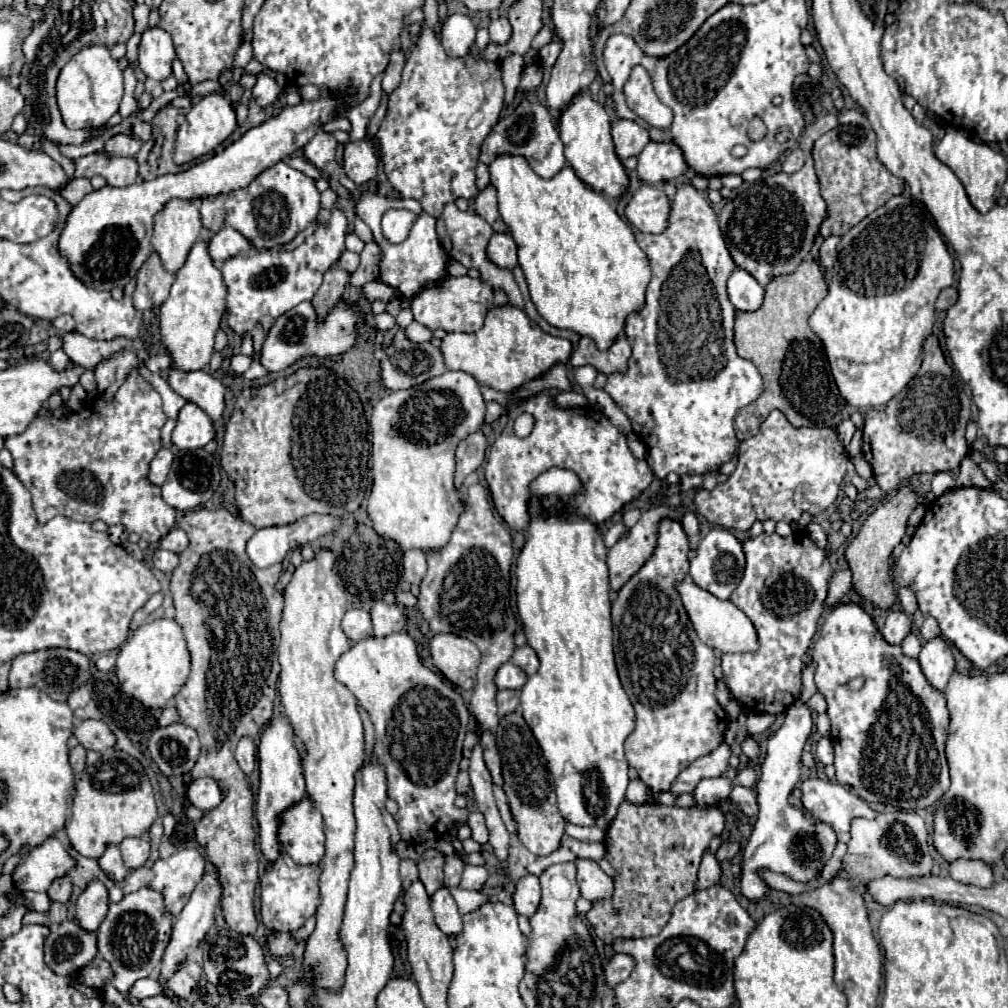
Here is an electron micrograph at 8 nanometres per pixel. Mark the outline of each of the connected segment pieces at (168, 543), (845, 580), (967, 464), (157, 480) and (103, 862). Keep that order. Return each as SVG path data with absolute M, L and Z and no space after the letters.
M171 528L161 540L159 540L159 546L169 550L169 552L175 552L175 554L181 554L181 550L185 550L185 546L189 546L189 538L187 534L181 530L181 528Z
M839 570L831 582L829 582L829 592L825 598L825 608L831 608L841 602L841 598L851 590L851 574L849 570Z
M967 454L963 460L961 460L961 472L959 472L959 476L957 476L957 486L961 488L961 486L977 486L977 488L987 488L987 486L991 486L991 482L983 476L983 472L981 472L981 468L973 462L973 458Z
M161 448L161 450L157 452L157 456L151 460L147 480L149 480L151 484L155 484L155 486L161 486L161 484L165 482L165 474L169 474L171 462L173 462L173 452Z
M107 844L103 856L101 856L97 862L99 862L101 870L107 874L107 878L113 880L113 882L121 882L121 880L127 876L127 872L129 872L129 870L125 868L123 860L121 860L119 846L115 846L115 844Z

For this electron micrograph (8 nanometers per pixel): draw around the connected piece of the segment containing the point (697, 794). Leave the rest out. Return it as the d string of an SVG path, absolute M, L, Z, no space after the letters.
M723 776L701 780L697 784L697 788L693 790L695 804L699 804L699 806L703 806L703 804L719 804L723 798L727 798L731 794L735 784L737 784L737 780L729 780L729 778L723 778Z

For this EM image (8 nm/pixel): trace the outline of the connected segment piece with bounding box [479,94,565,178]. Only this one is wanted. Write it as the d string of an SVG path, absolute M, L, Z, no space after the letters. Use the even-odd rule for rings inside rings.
M525 94L523 100L513 108L511 114L503 116L495 128L489 132L481 146L481 156L479 160L489 164L497 154L521 154L527 158L531 168L541 176L541 178L551 178L555 176L563 166L565 166L565 154L563 154L563 142L557 134L557 128L553 124L553 118L539 102L535 94Z

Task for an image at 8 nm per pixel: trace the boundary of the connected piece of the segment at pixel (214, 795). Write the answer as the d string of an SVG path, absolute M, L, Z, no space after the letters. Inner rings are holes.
M197 778L191 780L189 788L187 788L187 800L189 804L193 804L199 810L213 810L215 806L219 806L223 794L221 788L217 786L217 782L213 778Z

